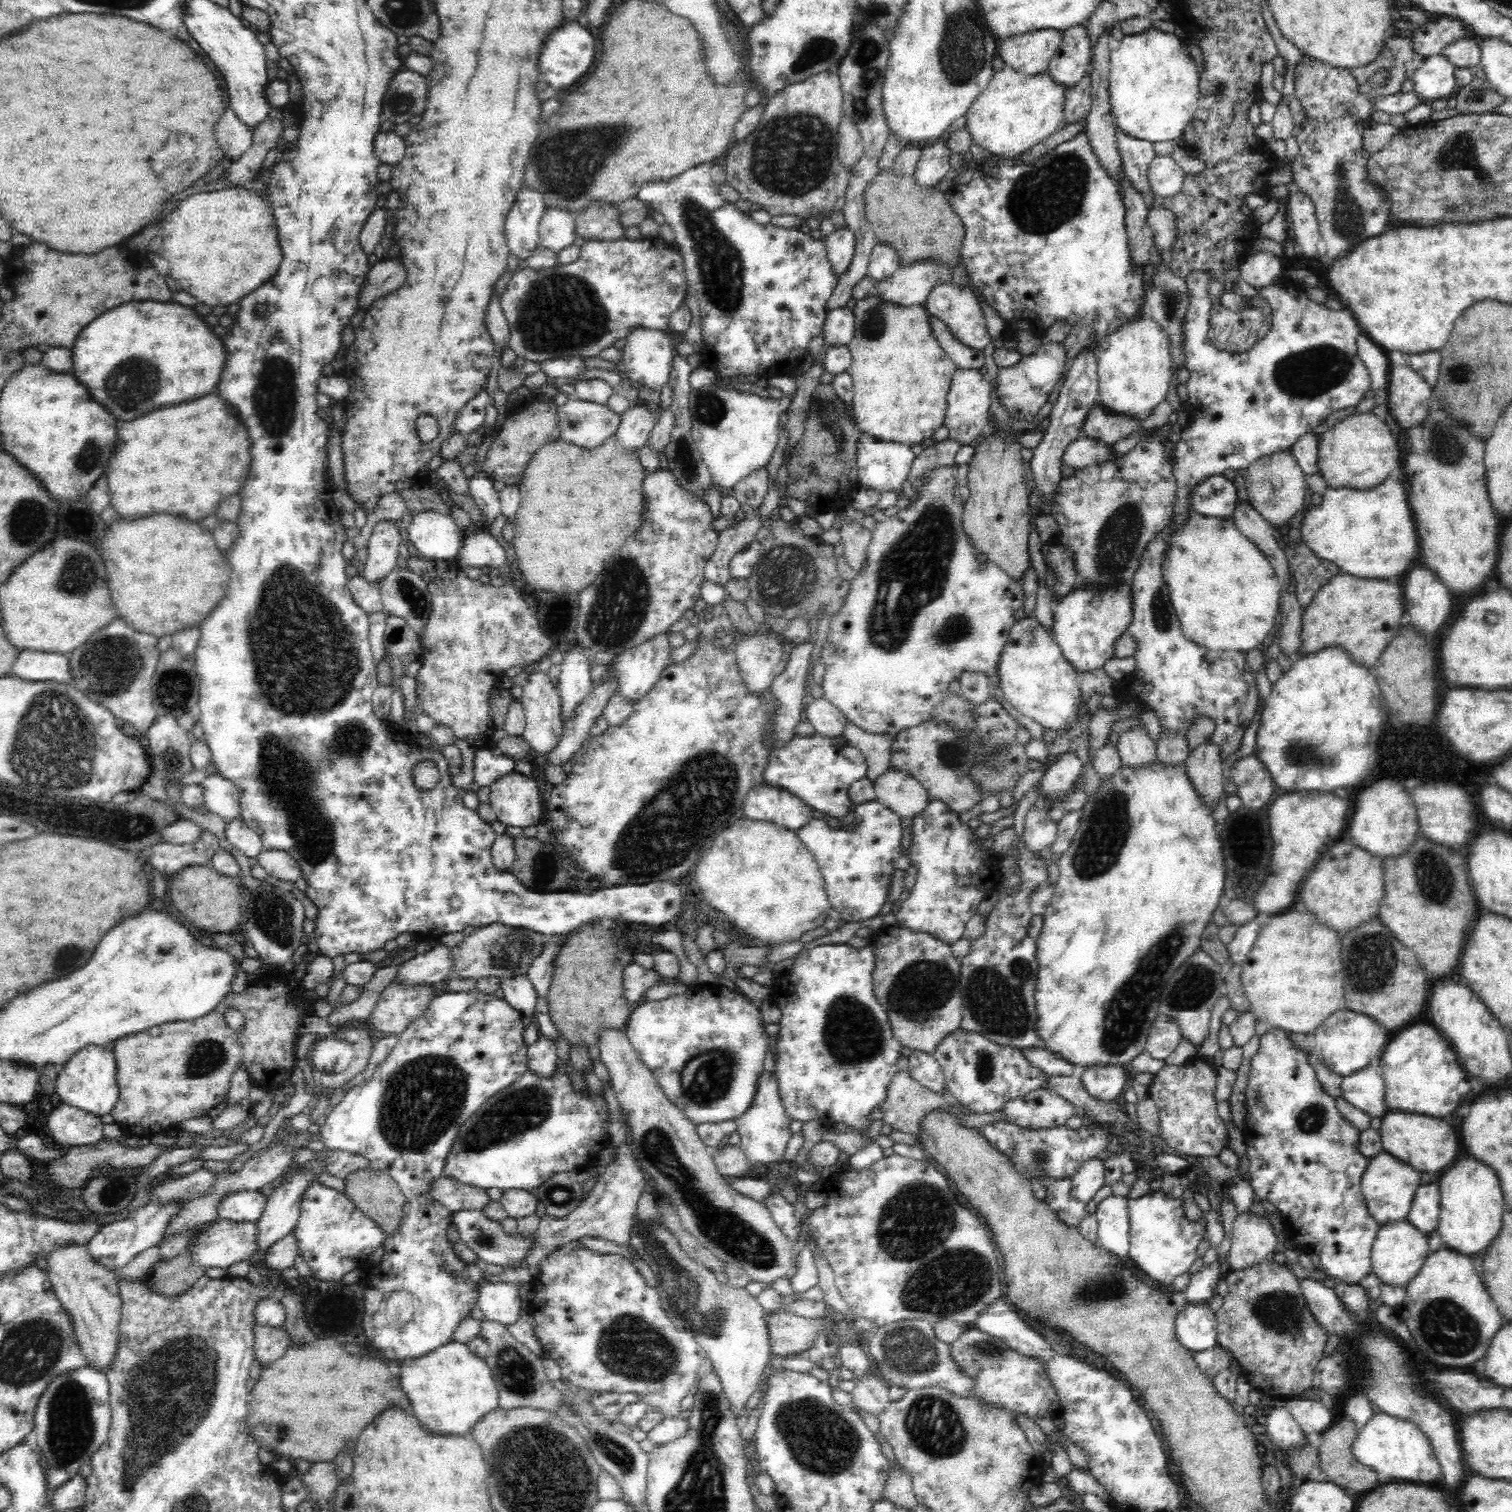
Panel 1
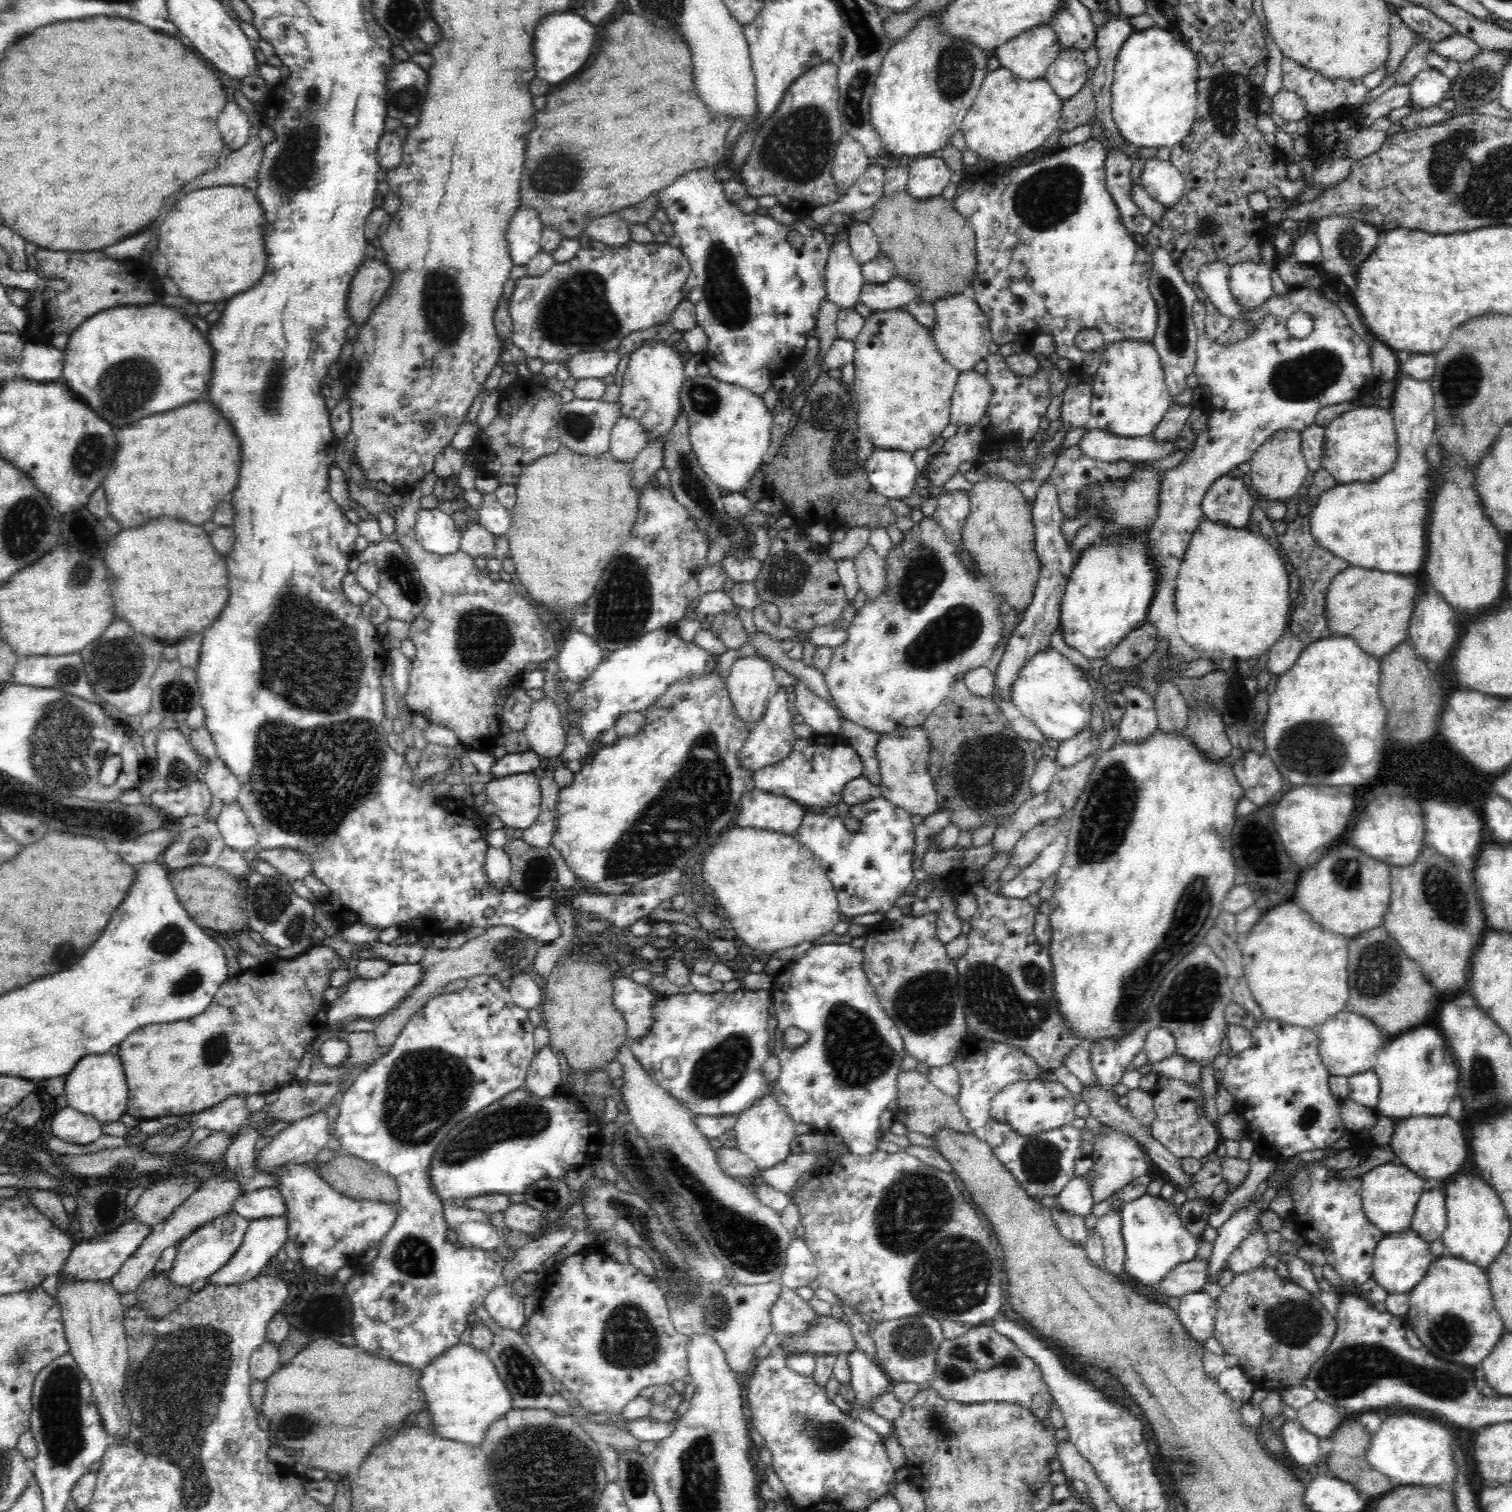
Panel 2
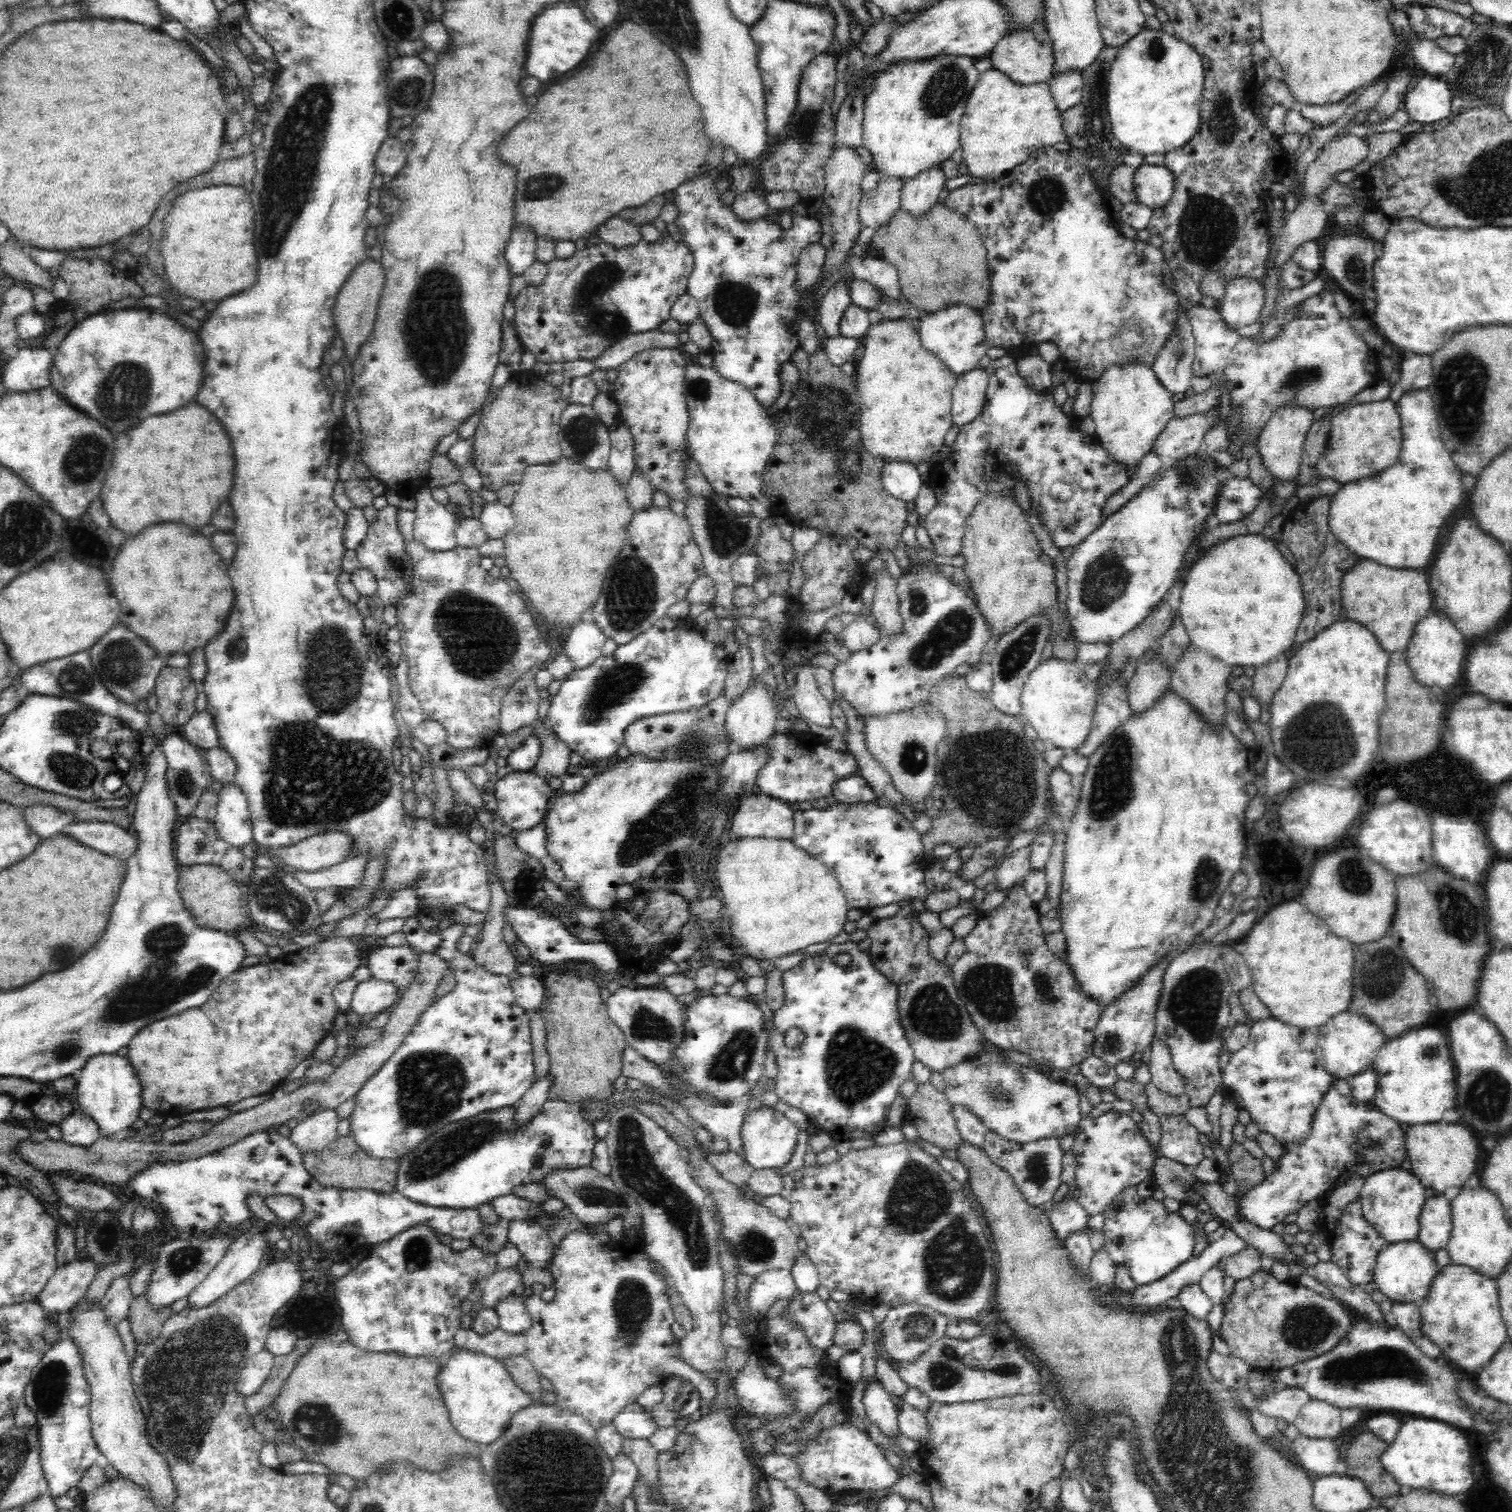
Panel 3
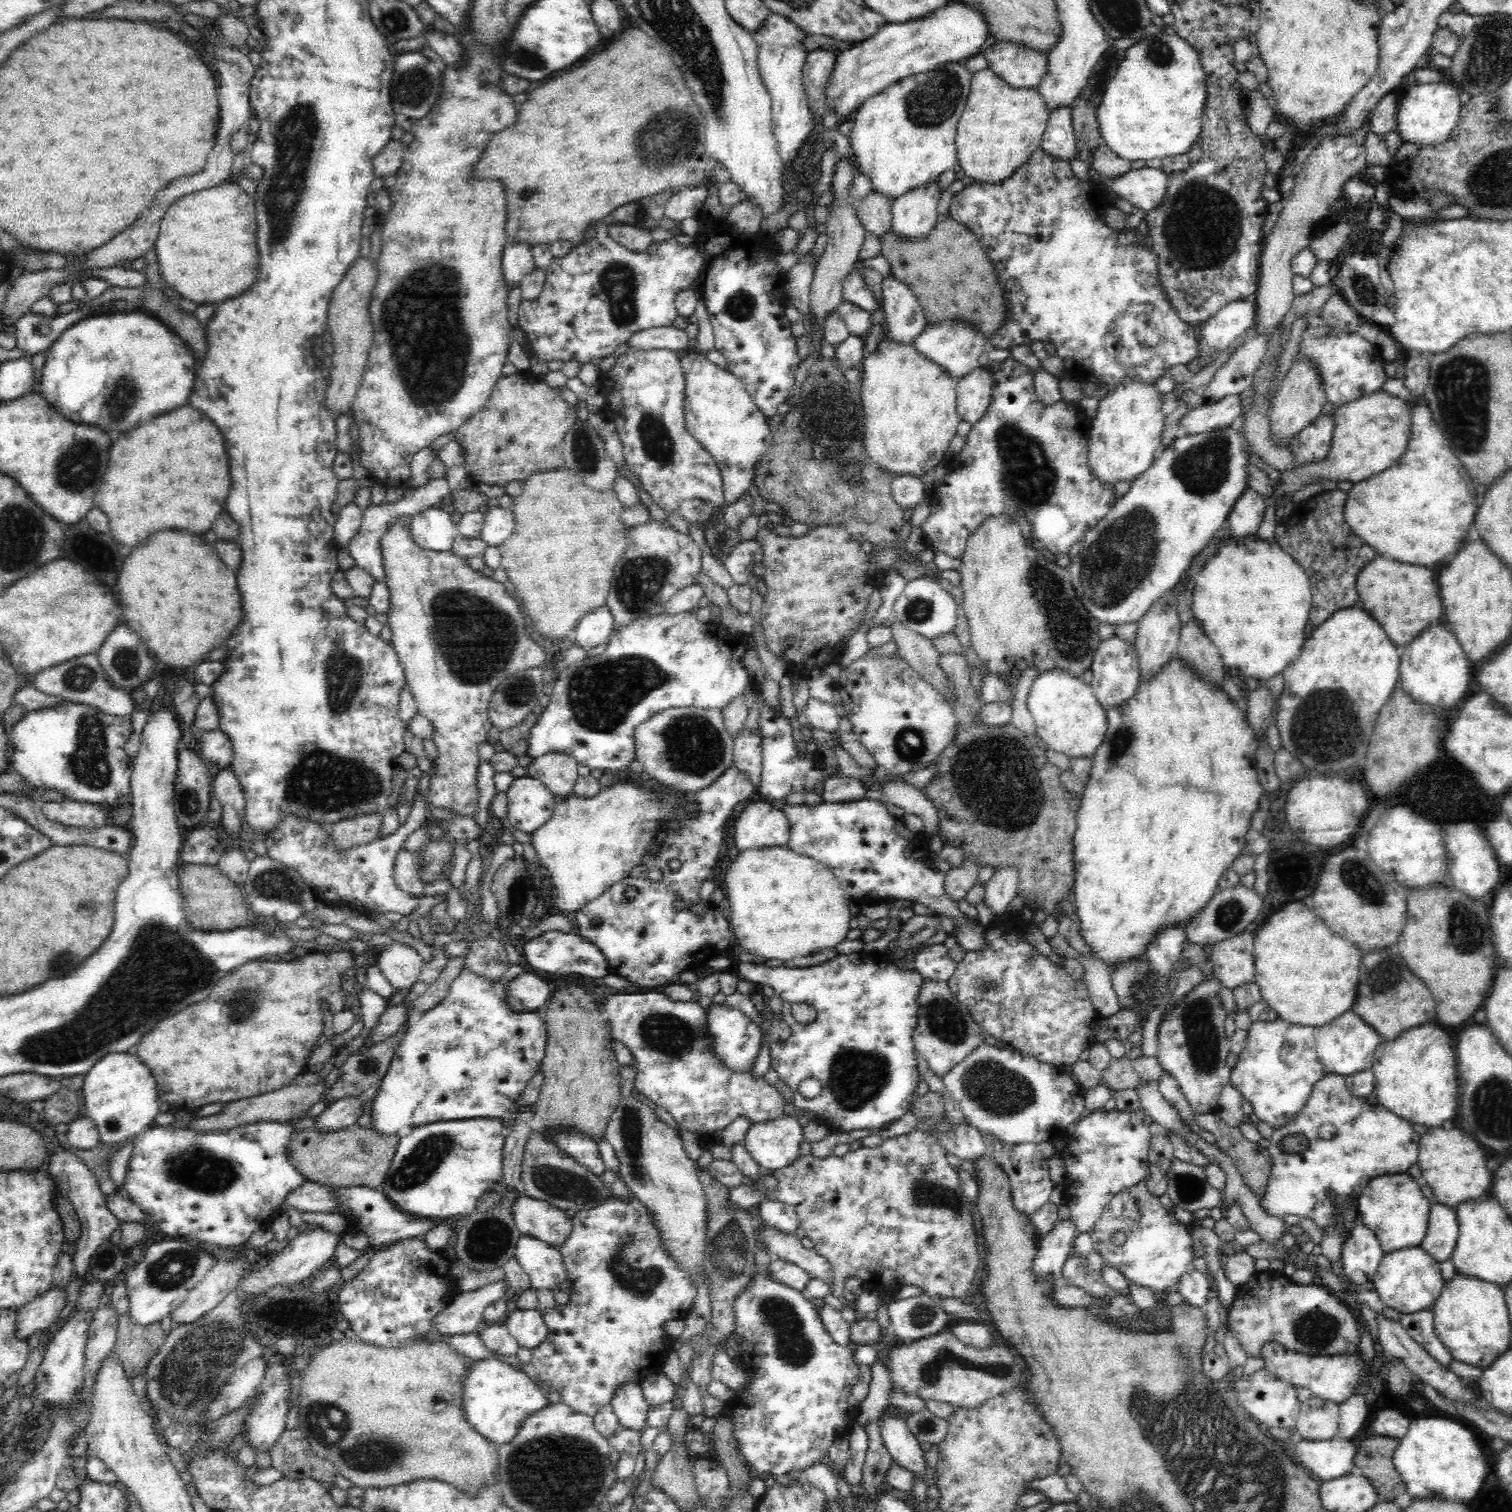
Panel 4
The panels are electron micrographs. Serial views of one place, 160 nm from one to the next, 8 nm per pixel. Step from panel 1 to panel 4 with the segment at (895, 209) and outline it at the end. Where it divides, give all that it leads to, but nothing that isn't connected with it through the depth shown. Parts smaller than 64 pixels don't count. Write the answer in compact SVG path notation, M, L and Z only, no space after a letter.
M938 212L934 225L926 237L921 237L916 241L904 240L896 235L896 231L890 230L879 237L880 252L878 254L887 260L894 278L906 284L912 294L917 296L916 300L920 303L928 323L960 319L961 322L971 324L981 331L987 341L1002 326L1006 317L1003 288L999 277L994 272L994 265L982 249L983 246L980 245L978 237L965 224L960 224L949 215Z

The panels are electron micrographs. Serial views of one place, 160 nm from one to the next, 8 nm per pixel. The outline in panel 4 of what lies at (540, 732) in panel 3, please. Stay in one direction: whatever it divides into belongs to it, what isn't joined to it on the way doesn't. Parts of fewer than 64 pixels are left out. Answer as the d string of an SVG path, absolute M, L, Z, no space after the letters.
M548 752L532 759L523 776L538 779L556 796L571 795L572 786L578 778L579 762L572 756Z

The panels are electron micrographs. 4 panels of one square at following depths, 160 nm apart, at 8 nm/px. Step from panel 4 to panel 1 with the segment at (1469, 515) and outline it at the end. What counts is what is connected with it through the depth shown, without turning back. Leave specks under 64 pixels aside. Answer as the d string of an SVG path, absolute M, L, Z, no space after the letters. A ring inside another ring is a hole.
M1390 364L1386 389L1388 414L1402 430L1424 422L1431 406L1432 386L1410 364ZM1387 478L1378 488L1352 490L1327 488L1319 505L1308 504L1299 528L1301 539L1317 557L1334 563L1342 574L1364 576L1365 580L1386 580L1408 568L1418 560L1418 536L1410 504L1406 500L1406 484Z

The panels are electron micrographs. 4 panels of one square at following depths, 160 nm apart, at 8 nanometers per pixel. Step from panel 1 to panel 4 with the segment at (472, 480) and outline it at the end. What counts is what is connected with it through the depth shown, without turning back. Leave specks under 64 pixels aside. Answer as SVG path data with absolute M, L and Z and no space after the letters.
M500 505L487 508L483 514L483 529L481 539L490 547L502 544L514 532L515 518L511 509L504 509Z

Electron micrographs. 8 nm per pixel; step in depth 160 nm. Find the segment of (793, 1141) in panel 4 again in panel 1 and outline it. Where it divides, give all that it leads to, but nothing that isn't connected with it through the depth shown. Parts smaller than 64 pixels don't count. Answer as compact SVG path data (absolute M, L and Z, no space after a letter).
M764 1070L759 1076L758 1088L755 1093L755 1099L751 1107L735 1120L736 1132L742 1138L741 1149L748 1157L750 1163L768 1164L768 1162L778 1162L785 1158L787 1142L793 1136L791 1132L791 1119L786 1115L782 1098L780 1097L780 1088L775 1072Z

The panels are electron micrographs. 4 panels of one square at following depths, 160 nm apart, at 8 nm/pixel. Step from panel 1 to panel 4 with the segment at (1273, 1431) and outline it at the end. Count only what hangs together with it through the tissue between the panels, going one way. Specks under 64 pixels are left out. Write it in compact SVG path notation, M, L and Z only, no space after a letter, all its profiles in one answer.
M1338 1435L1330 1440L1302 1439L1292 1448L1298 1462L1320 1480L1332 1480L1355 1471L1352 1458L1356 1447L1350 1439Z

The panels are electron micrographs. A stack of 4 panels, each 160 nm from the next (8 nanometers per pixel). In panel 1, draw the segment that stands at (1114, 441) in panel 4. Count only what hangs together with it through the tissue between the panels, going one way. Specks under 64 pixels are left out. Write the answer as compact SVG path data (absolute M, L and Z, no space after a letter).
M1143 310L1130 323L1116 328L1116 332L1098 342L1097 374L1099 377L1099 401L1109 414L1143 420L1150 410L1166 398L1172 382L1172 357L1170 339L1161 330L1152 315Z

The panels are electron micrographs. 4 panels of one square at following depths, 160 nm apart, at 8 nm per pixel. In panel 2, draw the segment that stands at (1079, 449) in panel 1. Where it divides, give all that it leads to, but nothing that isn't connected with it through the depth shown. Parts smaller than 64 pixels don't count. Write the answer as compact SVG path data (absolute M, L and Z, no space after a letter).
M1093 425L1082 435L1078 447L1084 457L1107 462L1160 460L1175 451L1172 441L1155 441L1150 435L1126 439L1108 434Z

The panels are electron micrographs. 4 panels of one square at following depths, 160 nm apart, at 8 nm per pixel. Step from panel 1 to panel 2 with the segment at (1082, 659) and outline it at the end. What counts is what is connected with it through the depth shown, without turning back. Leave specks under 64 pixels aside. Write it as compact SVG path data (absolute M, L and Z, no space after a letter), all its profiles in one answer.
M1147 534L1137 537L1118 537L1115 541L1102 541L1085 549L1073 565L1060 610L1060 630L1064 642L1078 651L1089 661L1104 659L1112 654L1115 647L1147 618L1148 608L1159 583L1159 572L1150 555L1150 540Z

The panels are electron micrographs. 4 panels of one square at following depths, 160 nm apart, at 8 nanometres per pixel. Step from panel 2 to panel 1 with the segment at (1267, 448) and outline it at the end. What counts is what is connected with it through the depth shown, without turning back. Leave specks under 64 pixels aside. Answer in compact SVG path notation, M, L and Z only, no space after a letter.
M1288 450L1260 457L1247 468L1247 471L1248 476L1245 477L1247 502L1270 523L1273 530L1288 525L1295 514L1306 509L1309 496L1304 484L1305 476L1295 457L1290 455Z

